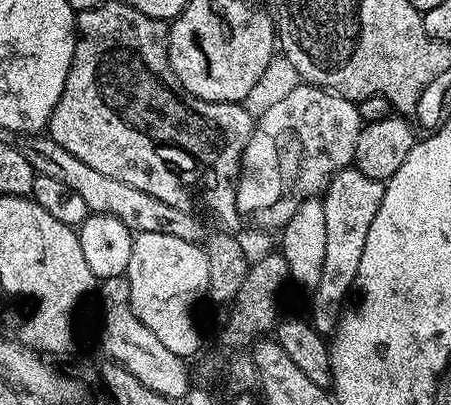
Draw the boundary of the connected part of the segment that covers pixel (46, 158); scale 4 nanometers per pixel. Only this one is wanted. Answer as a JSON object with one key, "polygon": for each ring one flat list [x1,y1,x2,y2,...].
{"polygon":[[37,133,19,140,18,146,22,157,30,161,37,175,55,177,73,187,86,201,89,212,97,215,114,215,125,223,134,233,170,233,170,237,182,237,182,241,200,243,205,238,204,227,196,215,191,215,183,206,175,207,166,201,158,201,158,197,150,197,150,193,142,193,142,189,134,189,134,185,126,185,126,181,117,181,115,177,106,177,106,173,98,173,98,169,90,169,86,161,78,161,74,153,62,149,47,134]]}

